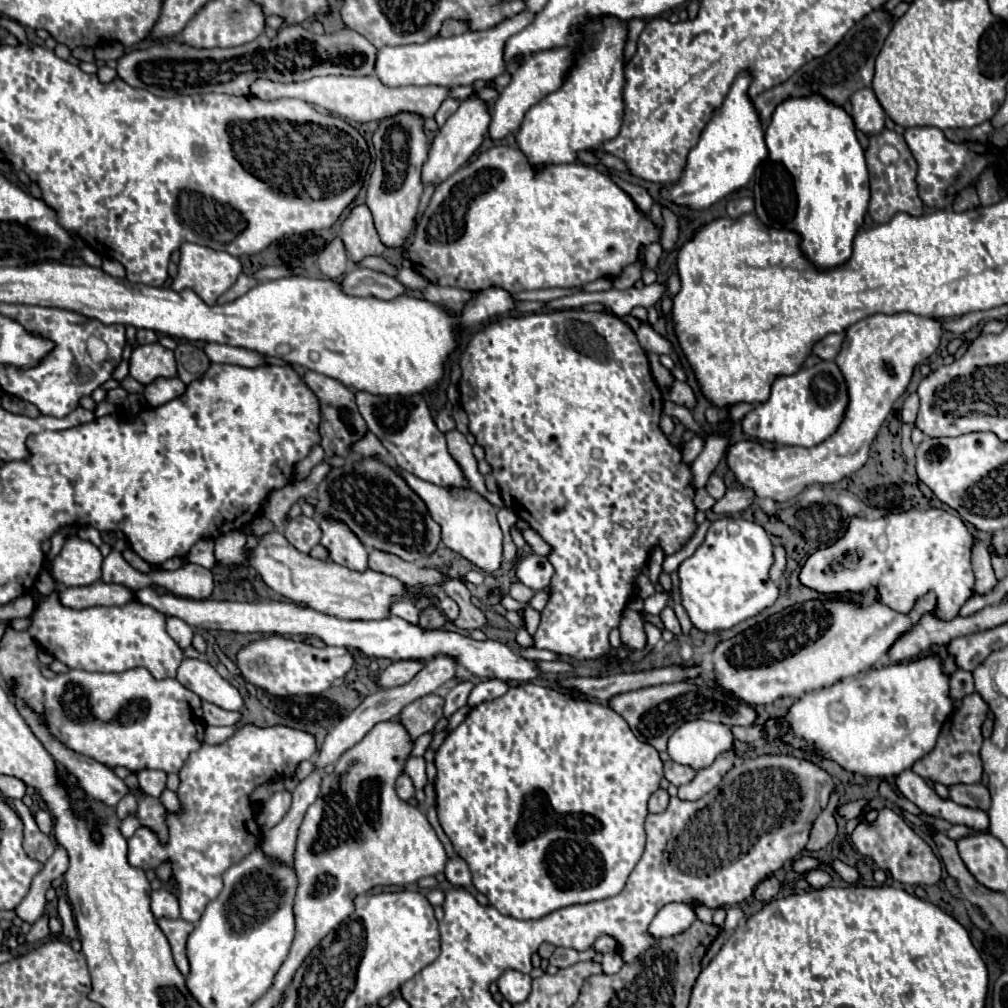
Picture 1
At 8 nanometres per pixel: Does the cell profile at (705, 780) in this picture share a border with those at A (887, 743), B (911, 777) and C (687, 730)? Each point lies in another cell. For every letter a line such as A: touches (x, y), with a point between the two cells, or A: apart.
A: apart
B: apart
C: touches (713, 760)

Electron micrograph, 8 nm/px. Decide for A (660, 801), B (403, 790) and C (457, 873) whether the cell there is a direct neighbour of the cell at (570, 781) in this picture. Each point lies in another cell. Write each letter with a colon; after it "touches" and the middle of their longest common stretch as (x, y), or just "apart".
A: touches (649, 798)
B: apart
C: touches (467, 867)

